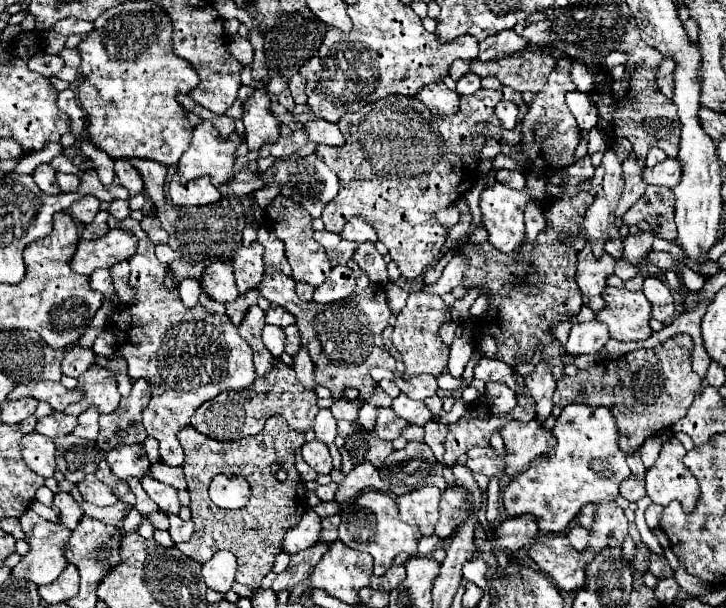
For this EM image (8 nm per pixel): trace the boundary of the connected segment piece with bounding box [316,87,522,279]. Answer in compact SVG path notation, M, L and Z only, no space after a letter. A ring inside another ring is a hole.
M500 87L498 91L480 89L474 95L462 97L460 111L446 117L438 117L430 113L420 99L404 97L404 95L390 95L386 99L378 99L364 105L356 113L344 115L338 125L346 143L342 147L328 147L328 145L316 147L318 159L324 161L340 179L338 195L330 203L326 203L322 211L322 221L326 229L332 233L340 233L350 217L356 215L364 217L376 227L378 241L382 241L388 247L388 253L392 261L400 267L402 277L406 279L420 277L428 267L436 263L436 259L440 257L440 249L446 241L448 229L436 219L436 211L452 207L458 199L462 199L466 191L470 191L470 187L476 181L478 163L480 163L480 157L470 157L470 155L480 153L484 143L482 139L486 135L502 133L500 121L494 113L494 107L500 101L514 101L516 105L522 105L522 97L518 91L510 87ZM480 121L488 121L490 127L482 133L482 137L474 139L471 128Z

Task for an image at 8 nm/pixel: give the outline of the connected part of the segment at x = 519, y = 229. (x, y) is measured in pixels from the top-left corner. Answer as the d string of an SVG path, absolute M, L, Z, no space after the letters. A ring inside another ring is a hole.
M496 183L482 191L480 209L488 241L504 253L512 253L524 241L524 209L532 201L530 189L522 191Z

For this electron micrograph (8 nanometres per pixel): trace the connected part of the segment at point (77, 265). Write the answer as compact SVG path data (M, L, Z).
M110 229L104 237L80 241L70 267L80 275L92 275L94 269L108 269L118 261L128 261L138 249L138 237L126 229Z

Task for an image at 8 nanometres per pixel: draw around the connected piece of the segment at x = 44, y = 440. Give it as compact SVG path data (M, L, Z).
M28 433L22 443L22 459L26 465L42 477L54 477L56 461L54 461L54 441L50 437L42 437L38 433Z

